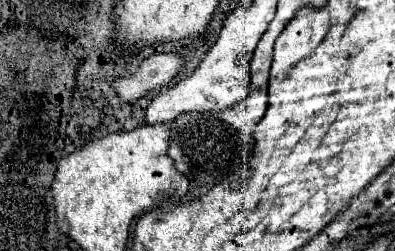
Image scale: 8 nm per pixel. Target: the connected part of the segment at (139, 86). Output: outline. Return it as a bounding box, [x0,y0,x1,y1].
[112,54,186,102]

